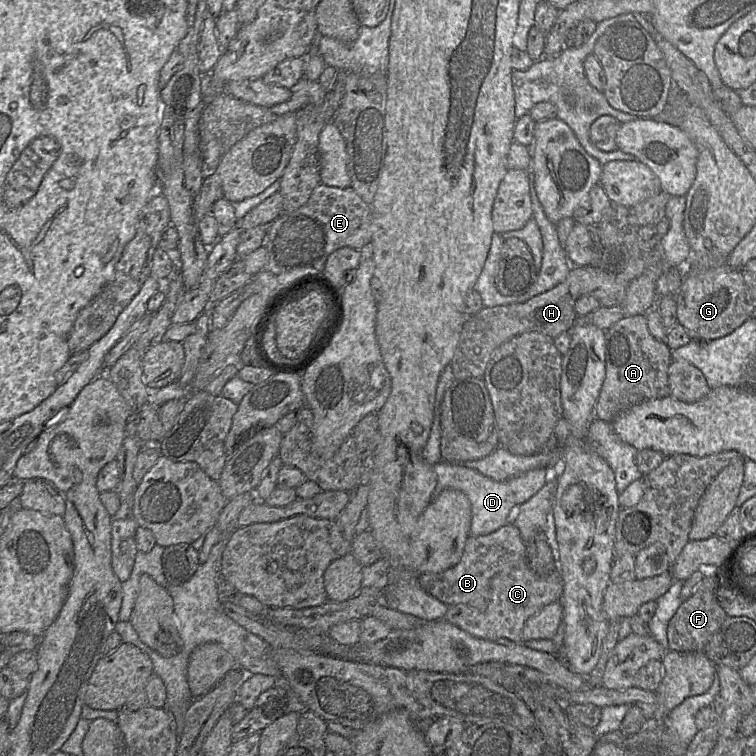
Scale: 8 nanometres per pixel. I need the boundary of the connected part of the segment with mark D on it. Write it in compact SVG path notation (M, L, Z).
M440 462L434 465L437 485L433 499L445 489L456 489L463 492L471 503L471 536L488 535L512 520L513 512L524 502L534 496L550 479L550 469L538 468L505 481L495 481L480 472L462 464Z

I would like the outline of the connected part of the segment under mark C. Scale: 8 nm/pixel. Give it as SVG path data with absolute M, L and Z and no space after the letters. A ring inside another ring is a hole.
M526 563L504 570L492 579L491 600L486 608L478 609L466 604L449 605L444 619L475 637L490 641L507 638L514 643L524 642L522 630L526 620L546 605L560 601L562 593L563 580L559 564L552 575L541 577Z

